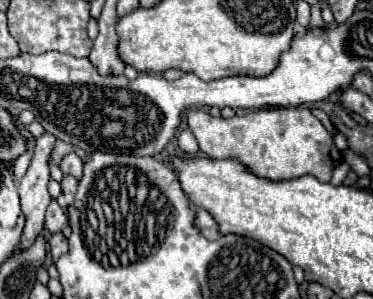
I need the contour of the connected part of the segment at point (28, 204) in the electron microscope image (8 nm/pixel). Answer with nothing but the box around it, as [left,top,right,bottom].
[18,133,56,251]

